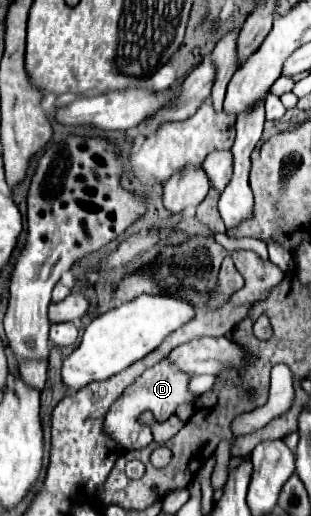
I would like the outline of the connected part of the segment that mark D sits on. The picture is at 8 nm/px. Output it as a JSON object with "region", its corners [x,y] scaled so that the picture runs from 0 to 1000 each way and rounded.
{"region":[[[534,698],[502,705],[495,713],[469,717],[431,744],[418,744],[373,771],[367,787],[354,787],[354,795],[341,802],[341,818],[334,818],[341,841],[354,841],[354,849],[386,857],[386,864],[405,868],[405,872],[450,872],[450,868],[476,864],[489,857],[489,837],[482,837],[476,826],[444,818],[444,806],[457,798],[482,795],[508,818],[527,818],[566,798],[566,791],[579,783],[592,783],[592,779],[624,783],[624,764],[605,760],[605,740],[611,740],[611,729],[579,721],[579,717],[566,717]]]}

